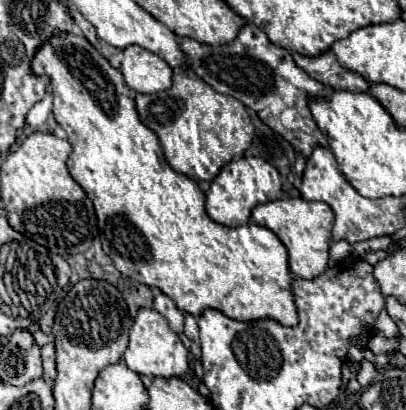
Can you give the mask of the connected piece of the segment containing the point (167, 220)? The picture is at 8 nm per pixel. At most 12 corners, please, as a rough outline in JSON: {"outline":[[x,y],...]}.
{"outline":[[85,37],[33,57],[103,249],[179,311],[299,317],[289,253],[209,219]]}

